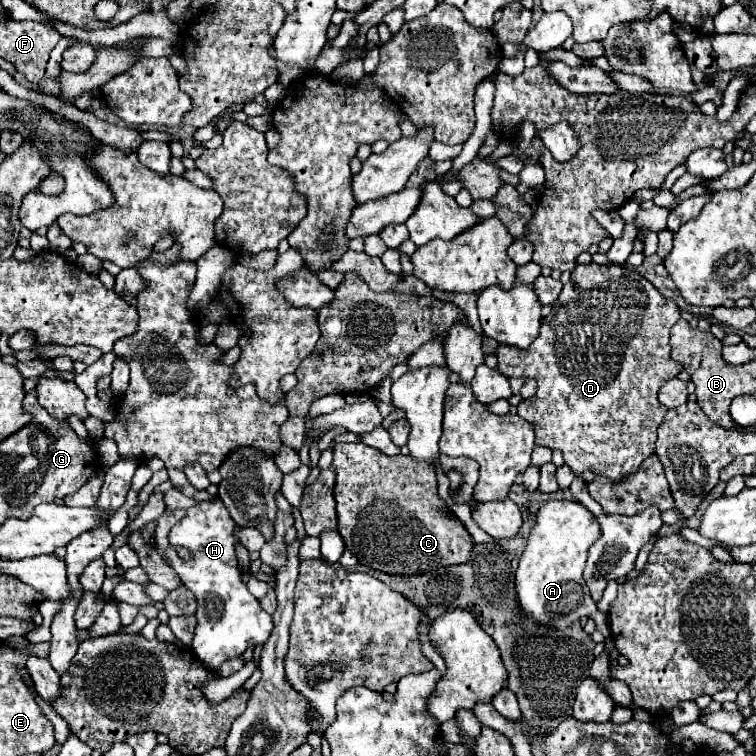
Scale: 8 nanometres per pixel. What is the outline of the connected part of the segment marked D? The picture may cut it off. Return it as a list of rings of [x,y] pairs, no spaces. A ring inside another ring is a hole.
[[[590,262],[590,264],[578,264],[572,270],[570,282],[564,284],[560,296],[552,304],[552,312],[554,312],[552,316],[542,320],[540,334],[536,336],[536,340],[528,348],[514,348],[514,346],[508,346],[508,344],[498,344],[498,348],[496,348],[496,360],[498,360],[496,370],[500,374],[504,374],[506,378],[524,378],[524,380],[532,378],[532,380],[538,382],[538,392],[532,398],[522,400],[518,404],[518,416],[522,416],[524,420],[534,424],[538,446],[560,450],[564,454],[564,462],[574,470],[576,476],[580,476],[586,482],[592,482],[592,476],[606,476],[610,480],[620,480],[620,478],[636,472],[636,468],[646,460],[646,456],[654,454],[656,428],[664,420],[664,412],[668,410],[668,408],[662,410],[662,404],[658,402],[656,394],[658,394],[658,390],[664,382],[668,382],[670,378],[674,378],[682,370],[682,364],[678,364],[670,358],[670,330],[680,320],[680,310],[678,310],[674,300],[662,296],[660,290],[654,288],[652,282],[648,282],[644,276],[640,276],[632,268],[620,266],[620,264]]]

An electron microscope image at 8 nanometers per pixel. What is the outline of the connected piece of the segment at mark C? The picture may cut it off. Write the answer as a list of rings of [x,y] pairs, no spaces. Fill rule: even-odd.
[[[336,442],[332,466],[336,472],[334,498],[338,512],[338,532],[344,538],[346,548],[358,558],[360,564],[388,574],[420,574],[434,572],[436,568],[444,568],[450,564],[462,564],[470,558],[470,548],[474,542],[464,524],[458,518],[452,520],[452,516],[436,512],[436,504],[440,504],[440,498],[436,492],[436,474],[432,472],[432,468],[416,464],[412,456],[386,456],[362,442]]]

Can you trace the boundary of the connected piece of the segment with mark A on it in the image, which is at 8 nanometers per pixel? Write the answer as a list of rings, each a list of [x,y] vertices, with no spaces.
[[[548,500],[540,506],[528,544],[516,570],[516,602],[526,618],[532,618],[550,630],[568,630],[580,616],[594,620],[605,638],[611,636],[606,614],[598,610],[588,586],[584,584],[584,566],[588,548],[600,538],[600,526],[592,512],[576,500]]]

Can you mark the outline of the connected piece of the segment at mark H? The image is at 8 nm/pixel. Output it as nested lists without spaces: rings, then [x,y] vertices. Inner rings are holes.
[[[214,496],[212,500],[196,502],[186,510],[186,516],[172,526],[168,534],[170,548],[164,552],[166,562],[180,576],[184,586],[196,596],[198,608],[194,612],[196,632],[192,650],[202,664],[208,664],[210,670],[218,670],[218,666],[228,658],[244,654],[248,646],[266,642],[272,632],[272,616],[260,606],[258,598],[254,598],[242,582],[242,572],[236,558],[236,544],[240,542],[236,536],[238,530],[240,526],[232,520],[230,512],[224,508],[224,502]],[[176,544],[190,548],[194,554],[192,560],[178,558],[176,550],[172,550]]]

